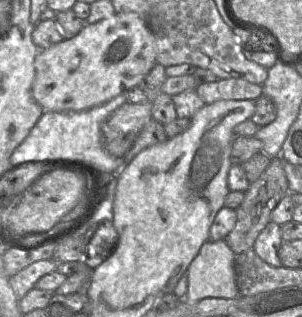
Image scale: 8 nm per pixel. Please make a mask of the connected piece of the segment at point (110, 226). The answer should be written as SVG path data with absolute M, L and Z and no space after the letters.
M113 221L101 222L84 247L83 262L95 269L113 252L118 241L118 233Z

